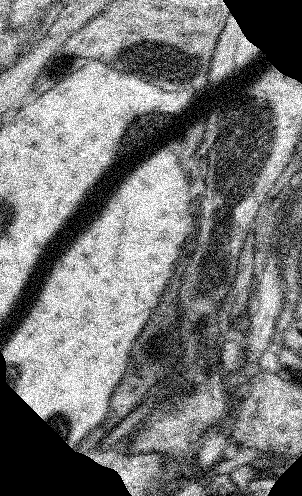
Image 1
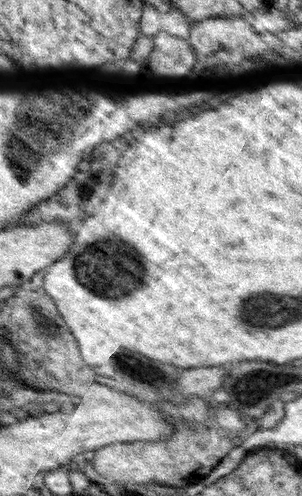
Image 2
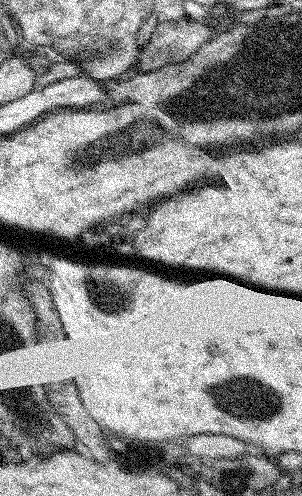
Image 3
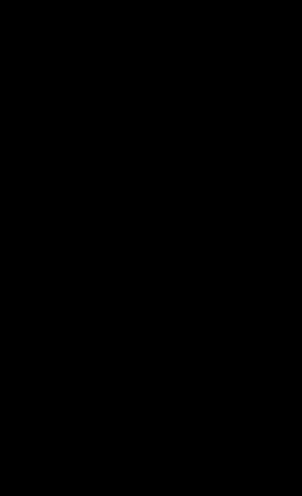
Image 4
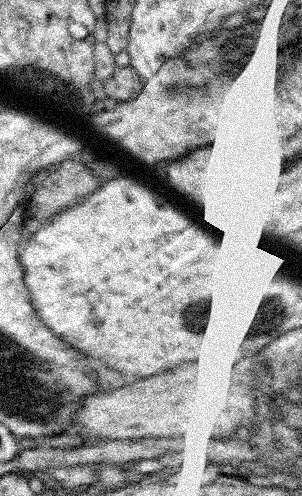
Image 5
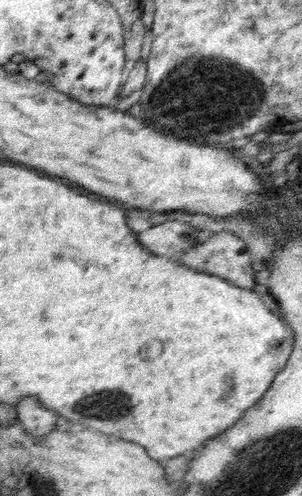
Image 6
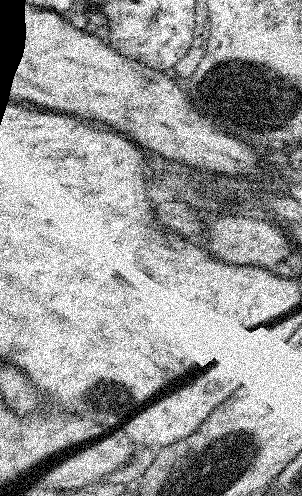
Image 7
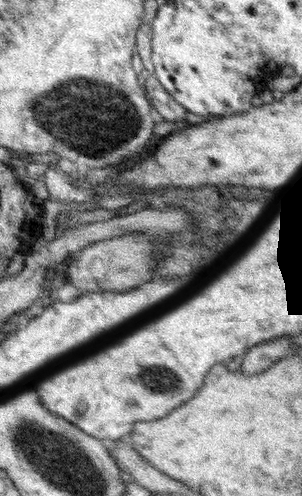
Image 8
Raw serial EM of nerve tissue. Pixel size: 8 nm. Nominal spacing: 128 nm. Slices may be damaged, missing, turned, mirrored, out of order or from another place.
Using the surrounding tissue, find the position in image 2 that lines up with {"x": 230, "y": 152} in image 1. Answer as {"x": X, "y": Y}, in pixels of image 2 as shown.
{"x": 58, "y": 126}

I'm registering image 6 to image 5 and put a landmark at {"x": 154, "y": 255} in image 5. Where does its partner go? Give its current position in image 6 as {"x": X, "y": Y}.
{"x": 148, "y": 336}

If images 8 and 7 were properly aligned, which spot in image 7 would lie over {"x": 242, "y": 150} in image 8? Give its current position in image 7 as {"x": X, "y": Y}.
{"x": 106, "y": 89}

